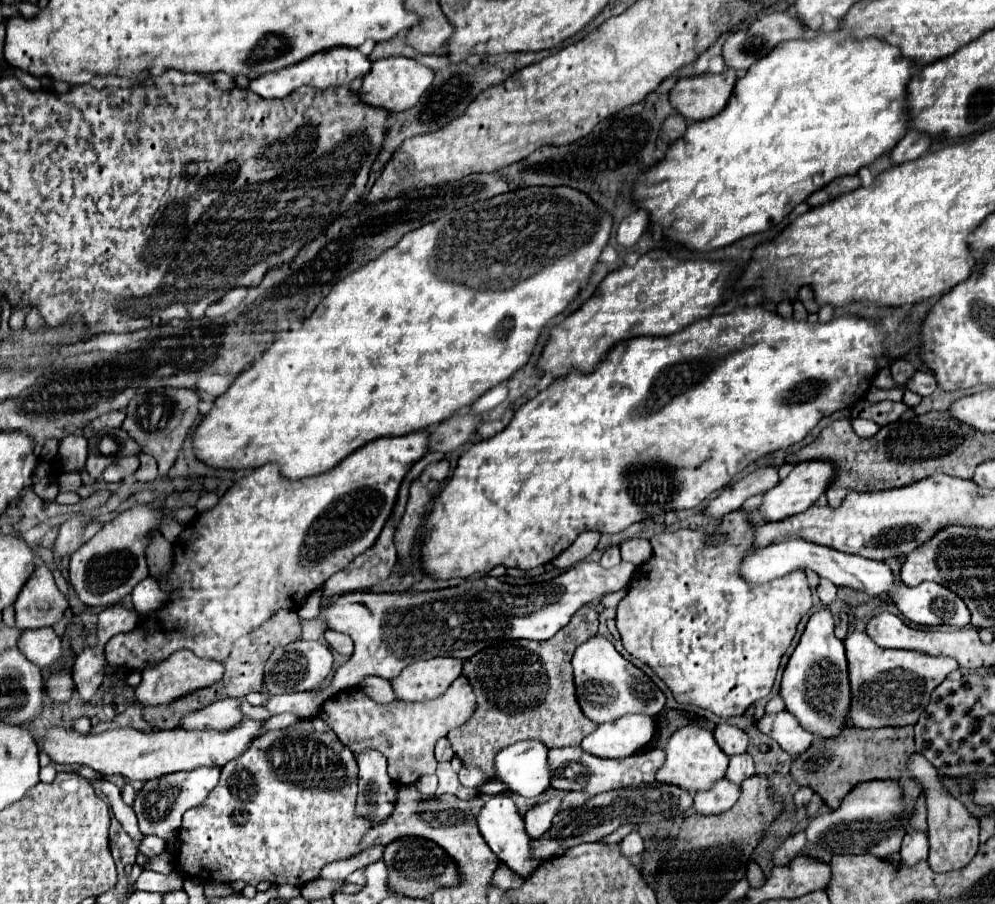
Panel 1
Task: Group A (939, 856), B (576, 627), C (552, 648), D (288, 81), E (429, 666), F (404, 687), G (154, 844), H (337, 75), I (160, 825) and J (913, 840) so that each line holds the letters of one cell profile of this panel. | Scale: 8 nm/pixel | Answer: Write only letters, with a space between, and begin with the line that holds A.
A
B C
D H
E F
G
I
J

